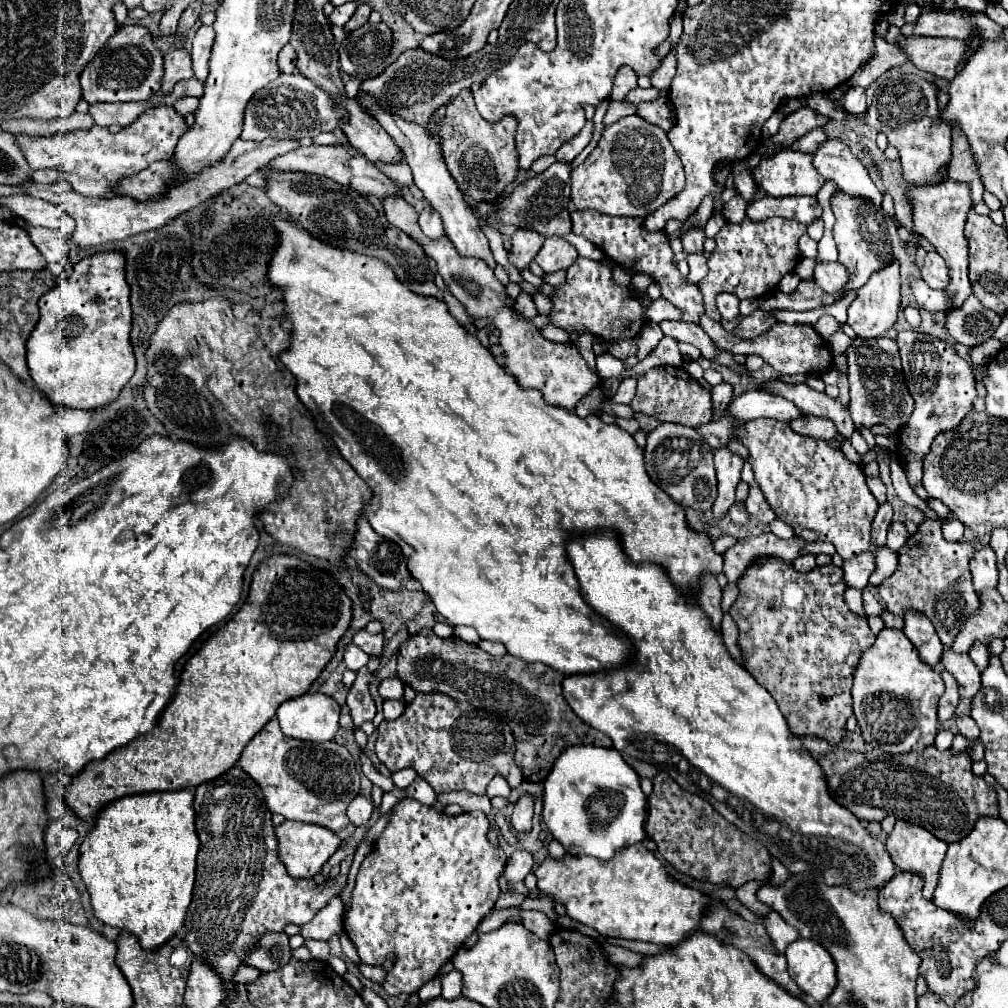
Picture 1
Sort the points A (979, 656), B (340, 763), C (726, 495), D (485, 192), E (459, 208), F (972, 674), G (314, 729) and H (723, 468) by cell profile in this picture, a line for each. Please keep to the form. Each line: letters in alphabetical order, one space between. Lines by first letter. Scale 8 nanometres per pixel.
A
B
C H
D
E
F
G

